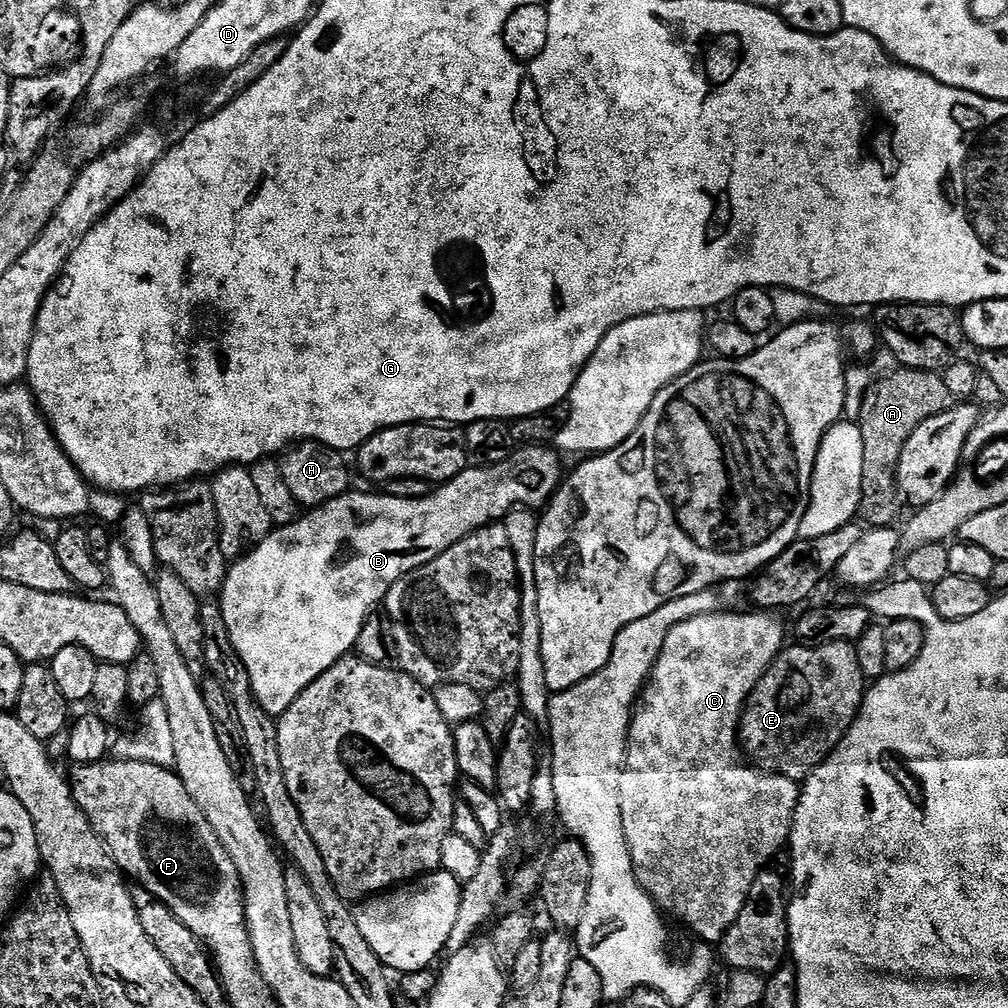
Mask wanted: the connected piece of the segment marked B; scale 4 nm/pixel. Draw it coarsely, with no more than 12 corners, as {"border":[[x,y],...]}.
{"border":[[520,446],[424,498],[349,490],[273,527],[218,603],[278,718],[394,582],[547,505]]}

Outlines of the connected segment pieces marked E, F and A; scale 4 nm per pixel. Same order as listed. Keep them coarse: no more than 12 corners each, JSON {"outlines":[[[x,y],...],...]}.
{"outlines":[[[855,644],[785,647],[744,703],[743,755],[807,780],[850,730]],[[105,758],[72,796],[125,877],[265,991],[234,859],[172,768]],[[901,366],[858,421],[868,528],[897,523],[906,438],[957,403],[943,375]]]}

